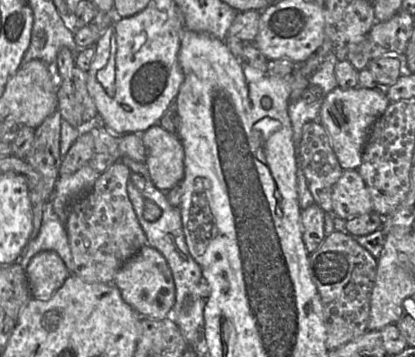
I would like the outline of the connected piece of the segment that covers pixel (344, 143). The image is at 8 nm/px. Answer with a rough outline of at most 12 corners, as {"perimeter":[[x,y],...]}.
{"perimeter":[[382,87],[326,96],[319,121],[344,171],[358,170],[390,103]]}

